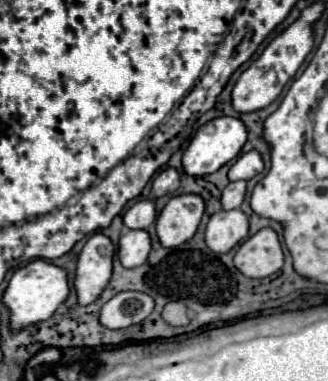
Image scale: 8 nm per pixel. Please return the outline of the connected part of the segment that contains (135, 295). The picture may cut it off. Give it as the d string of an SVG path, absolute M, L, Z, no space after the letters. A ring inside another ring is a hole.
M140 291L116 293L100 309L100 323L106 329L124 329L142 323L154 309L154 299Z

